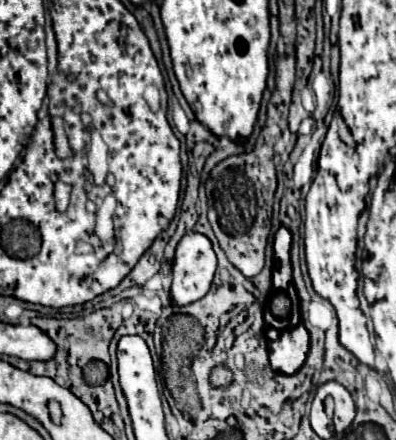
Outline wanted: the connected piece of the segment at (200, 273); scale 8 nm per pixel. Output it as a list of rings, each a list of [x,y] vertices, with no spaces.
[[[186,233],[174,253],[172,261],[172,301],[188,305],[202,299],[212,285],[216,271],[216,253],[212,243],[202,233]]]

